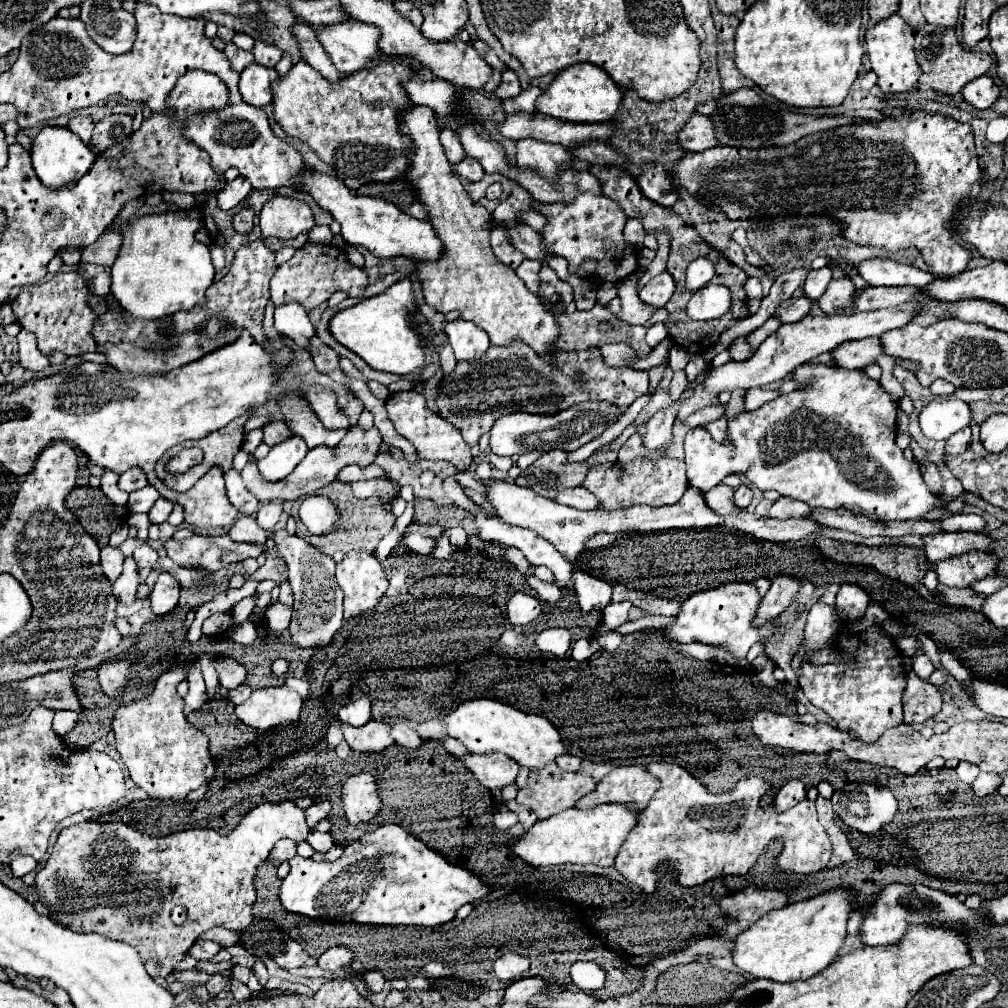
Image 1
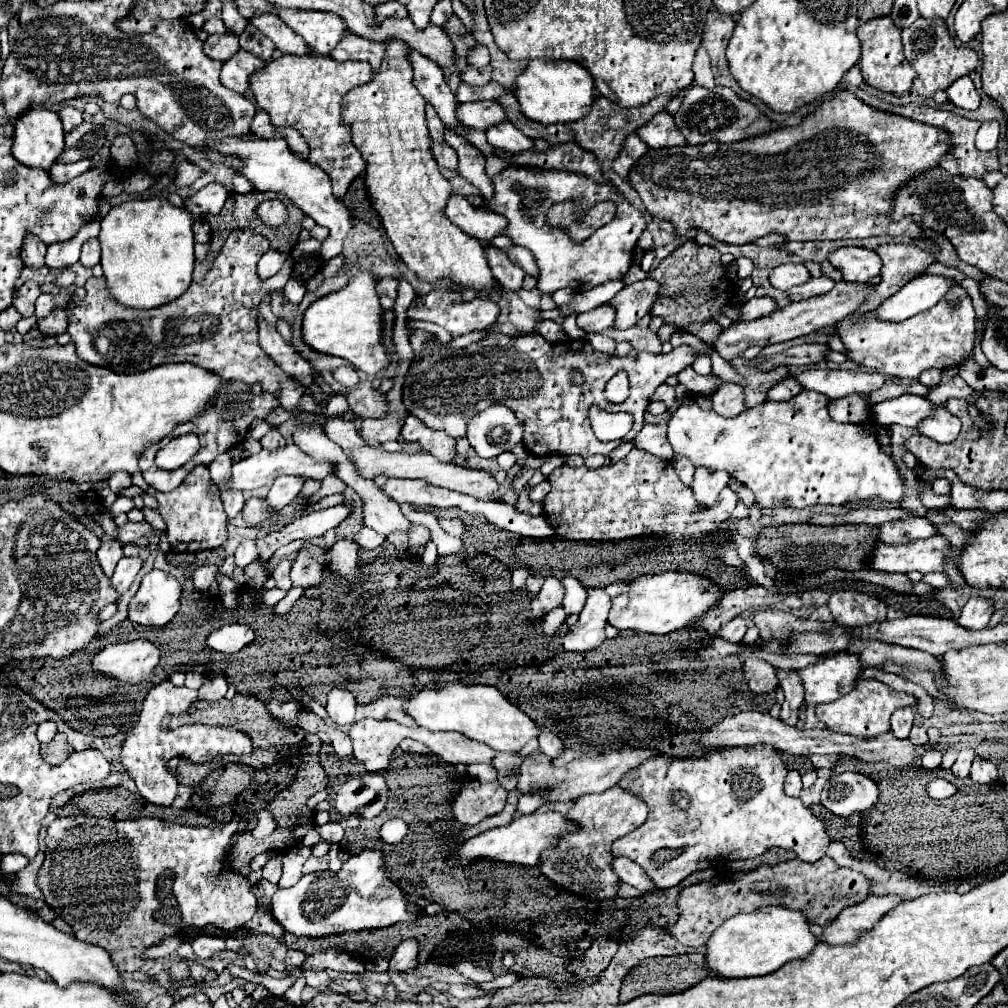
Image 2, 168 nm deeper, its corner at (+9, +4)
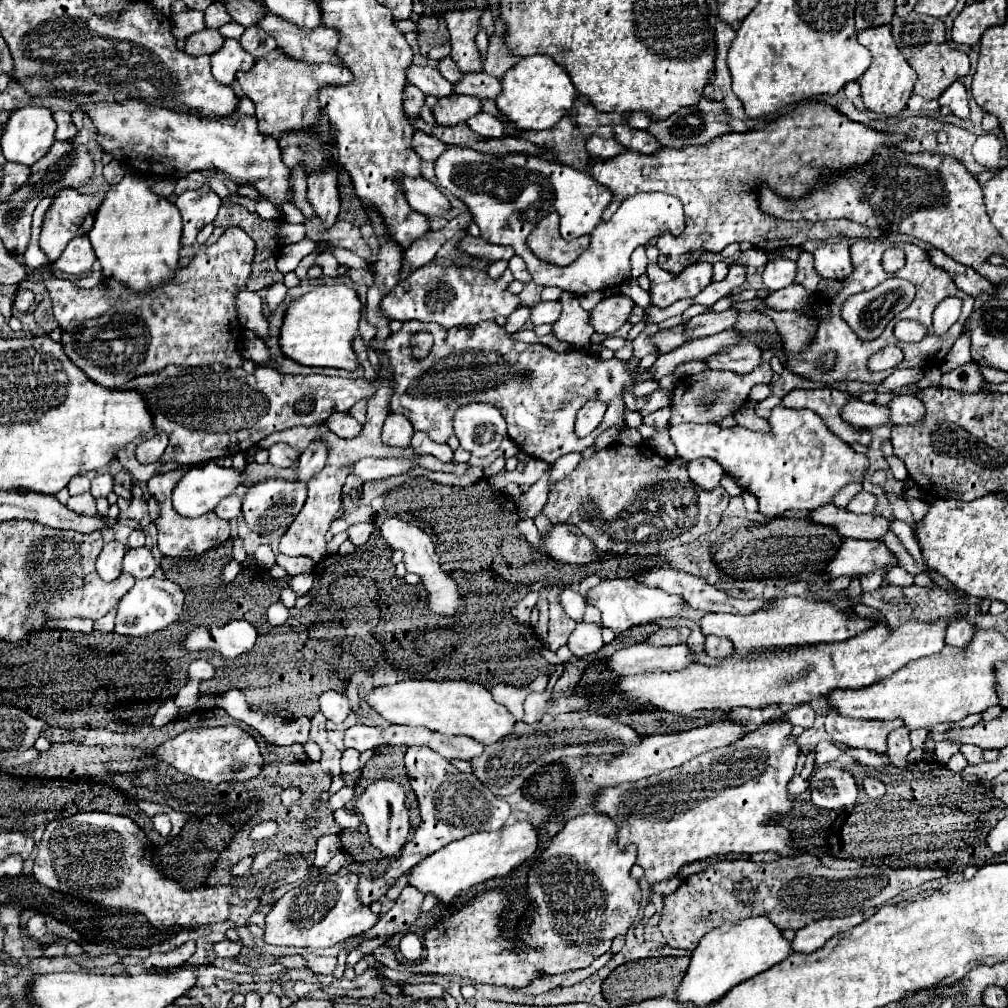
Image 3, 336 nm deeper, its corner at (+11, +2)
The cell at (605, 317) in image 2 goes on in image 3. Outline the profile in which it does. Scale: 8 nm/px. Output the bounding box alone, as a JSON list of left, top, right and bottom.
[553,292,595,348]

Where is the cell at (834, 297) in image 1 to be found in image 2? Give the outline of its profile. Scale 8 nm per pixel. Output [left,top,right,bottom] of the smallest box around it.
[787,276,835,302]

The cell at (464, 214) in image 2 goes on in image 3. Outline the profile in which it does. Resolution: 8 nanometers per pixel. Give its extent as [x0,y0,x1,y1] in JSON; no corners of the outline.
[401,178,451,218]

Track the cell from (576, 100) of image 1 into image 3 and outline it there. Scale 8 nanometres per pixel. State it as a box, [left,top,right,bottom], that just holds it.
[495,56,577,130]

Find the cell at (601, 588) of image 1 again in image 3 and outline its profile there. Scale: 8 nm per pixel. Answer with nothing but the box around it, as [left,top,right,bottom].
[567,622,603,658]

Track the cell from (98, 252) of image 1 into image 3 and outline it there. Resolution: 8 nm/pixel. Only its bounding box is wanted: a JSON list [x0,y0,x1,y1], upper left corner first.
[53,236,95,274]

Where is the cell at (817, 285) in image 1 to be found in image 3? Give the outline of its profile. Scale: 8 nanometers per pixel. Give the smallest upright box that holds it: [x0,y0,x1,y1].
[763,258,797,292]

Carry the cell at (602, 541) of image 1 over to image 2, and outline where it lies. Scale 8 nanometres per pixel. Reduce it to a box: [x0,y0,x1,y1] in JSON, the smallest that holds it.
[543,448,737,544]

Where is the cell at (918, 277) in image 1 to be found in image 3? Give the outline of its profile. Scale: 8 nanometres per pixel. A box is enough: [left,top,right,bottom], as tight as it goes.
[815,244,853,280]

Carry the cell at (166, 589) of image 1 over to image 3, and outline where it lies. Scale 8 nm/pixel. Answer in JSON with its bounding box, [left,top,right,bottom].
[115,576,183,636]

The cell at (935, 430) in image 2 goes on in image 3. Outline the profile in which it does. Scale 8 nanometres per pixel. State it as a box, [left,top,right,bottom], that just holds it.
[889,396,925,426]

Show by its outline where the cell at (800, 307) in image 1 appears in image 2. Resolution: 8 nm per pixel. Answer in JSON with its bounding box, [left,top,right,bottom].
[739,296,777,320]

